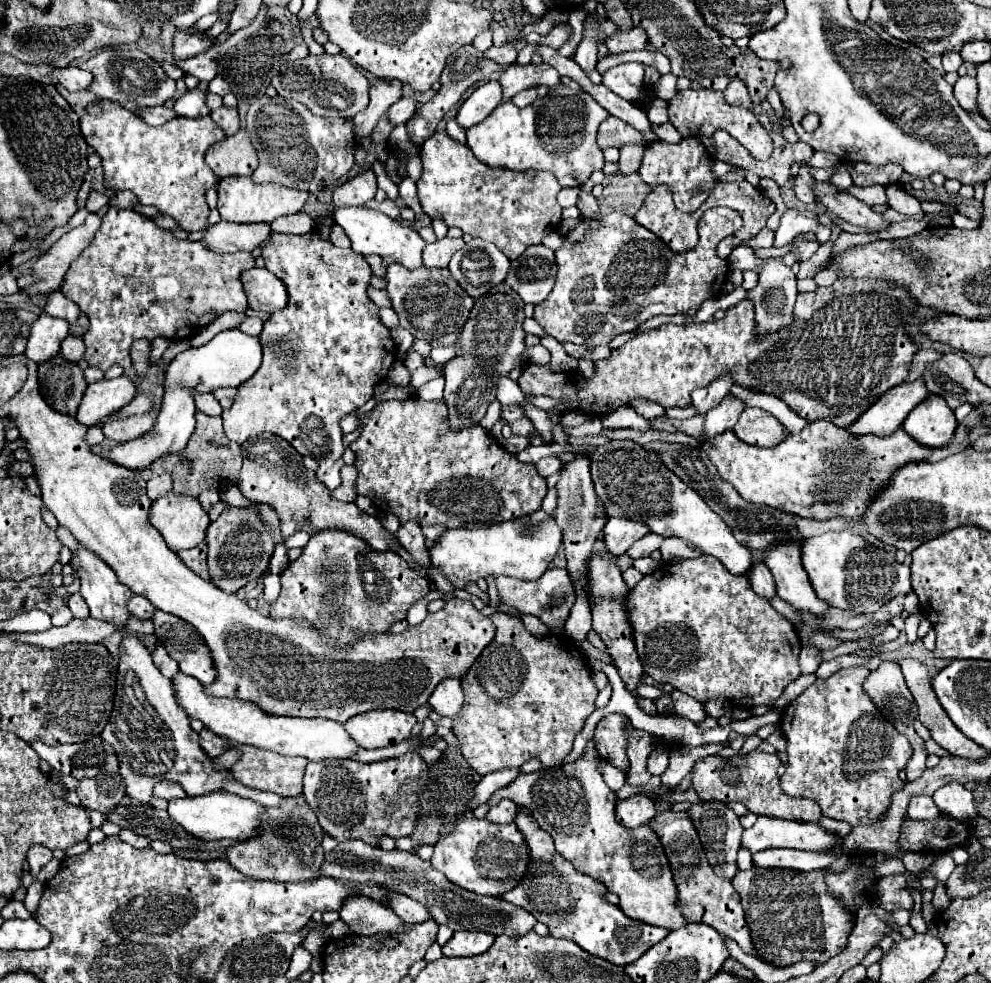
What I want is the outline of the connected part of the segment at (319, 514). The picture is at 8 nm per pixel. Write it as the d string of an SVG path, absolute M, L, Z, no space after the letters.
M259 434L257 438L249 438L241 448L243 448L243 468L237 486L249 500L269 504L277 510L281 518L283 538L299 530L305 530L313 536L317 534L317 530L333 528L333 530L349 530L351 534L357 534L357 538L365 538L365 542L369 542L373 550L379 552L389 550L381 522L375 516L361 512L355 504L331 498L331 490L323 482L317 482L313 470L307 470L303 466L303 456L297 454L297 450L293 450L289 442L273 434Z

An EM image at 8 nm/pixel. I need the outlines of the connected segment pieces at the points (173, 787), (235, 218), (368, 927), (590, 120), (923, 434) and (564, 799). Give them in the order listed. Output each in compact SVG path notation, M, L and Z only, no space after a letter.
M159 782L159 784L153 788L153 796L171 800L171 798L187 796L187 794L185 794L185 790L181 790L181 786L177 786L177 782Z
M231 176L223 178L217 184L219 192L219 202L217 210L221 214L221 220L227 222L273 222L279 216L299 212L307 200L307 192L301 190L291 190L279 184L255 184L251 178L245 176Z
M349 898L339 914L353 934L399 932L407 926L399 916L393 914L393 910L387 906L377 906L377 902L369 902L369 898Z
M555 86L549 90L545 98L537 98L531 106L517 108L513 102L499 104L481 124L467 130L467 146L473 150L473 154L493 168L509 168L509 170L547 170L553 172L559 180L561 188L577 188L585 184L585 180L595 172L603 168L603 156L601 148L597 146L597 128L601 120L605 120L609 112L601 108L587 92L581 88L571 86Z
M929 394L929 398L925 402L919 402L915 410L905 418L903 428L917 442L931 448L943 448L953 438L957 420L953 410L945 406L943 398Z
M591 740L585 748L585 758L549 770L543 768L533 774L521 774L513 784L497 792L501 798L511 798L519 806L527 806L541 828L553 838L555 850L569 860L577 872L613 890L621 898L619 906L629 918L667 930L679 930L689 924L689 920L677 910L677 888L663 846L647 824L629 830L615 820L615 794L603 782L597 764L599 754Z

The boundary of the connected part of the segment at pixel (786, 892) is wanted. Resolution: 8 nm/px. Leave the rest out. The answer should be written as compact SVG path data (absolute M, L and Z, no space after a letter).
M745 846L739 848L737 866L745 872L739 872L733 878L733 888L741 896L753 946L761 960L775 966L809 960L815 966L821 966L825 960L845 950L847 938L855 926L855 914L845 910L845 906L829 894L825 870L795 872L785 868L757 868L753 866Z

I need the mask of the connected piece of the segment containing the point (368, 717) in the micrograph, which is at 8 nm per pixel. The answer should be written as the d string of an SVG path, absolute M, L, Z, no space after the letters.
M371 710L349 718L345 730L361 748L385 748L407 740L415 724L415 716L401 710Z

